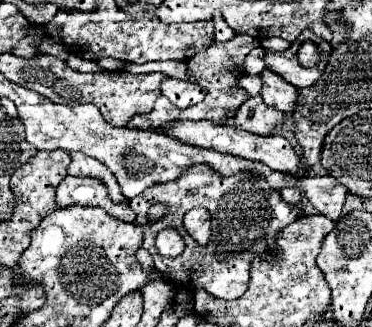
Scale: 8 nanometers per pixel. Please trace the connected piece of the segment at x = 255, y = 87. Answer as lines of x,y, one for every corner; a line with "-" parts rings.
242,75
238,79
238,85
244,91
248,91
250,95
258,95
260,93
260,77
256,77
256,75

